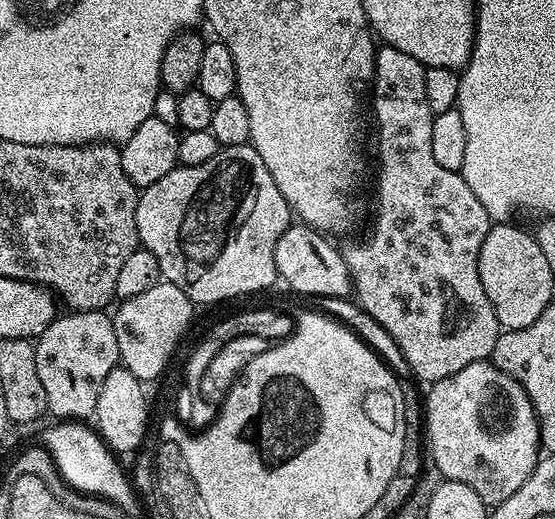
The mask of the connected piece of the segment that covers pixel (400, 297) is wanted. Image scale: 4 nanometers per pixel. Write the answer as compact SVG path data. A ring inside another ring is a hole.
M392 45L376 48L373 97L374 93L375 133L379 136L379 182L375 185L375 222L371 225L371 234L360 245L342 246L341 252L349 267L354 300L398 343L408 361L410 372L420 382L423 380L427 381L426 383L434 383L449 375L457 375L457 371L461 371L461 367L469 367L469 363L488 360L499 338L501 326L493 311L493 303L489 303L489 295L485 295L485 287L481 287L481 275L477 271L481 243L485 243L485 235L489 235L493 222L485 207L481 207L481 199L477 199L477 195L469 191L469 183L465 183L462 172L445 171L445 167L441 167L441 163L437 163L436 157L433 156L435 113L425 99L425 66L413 59L413 55L405 55L405 51L397 51L397 47Z

